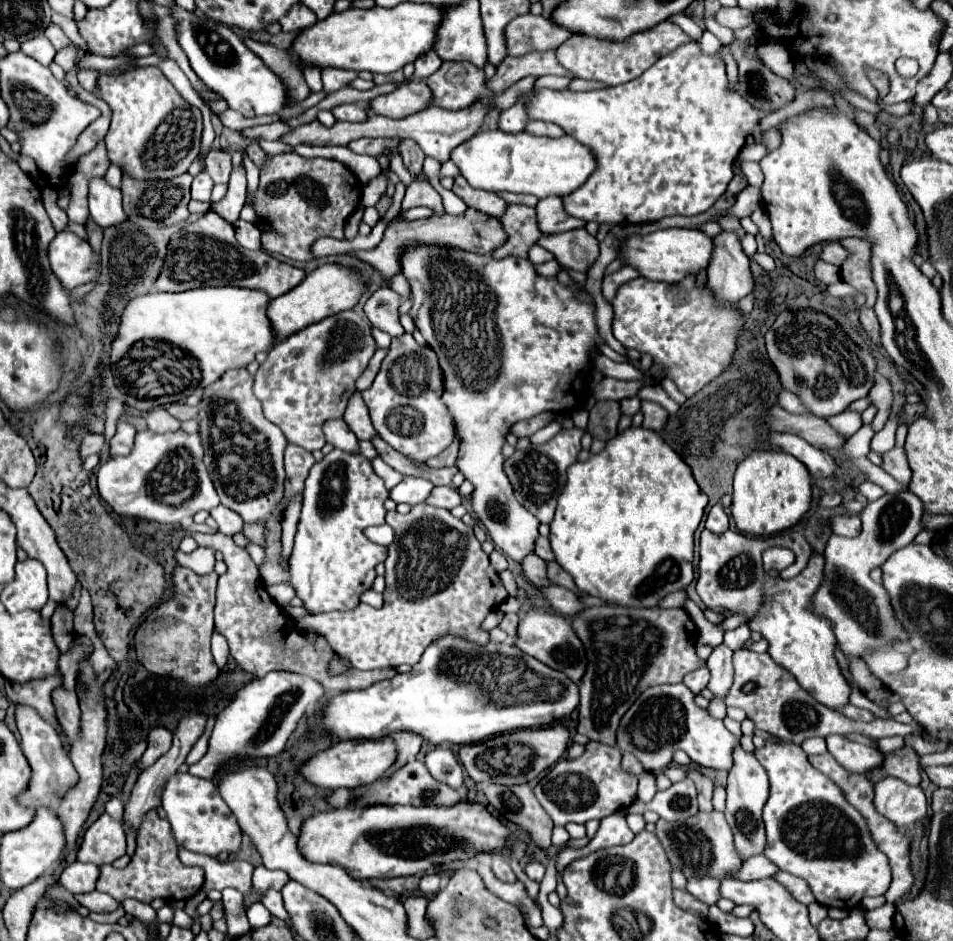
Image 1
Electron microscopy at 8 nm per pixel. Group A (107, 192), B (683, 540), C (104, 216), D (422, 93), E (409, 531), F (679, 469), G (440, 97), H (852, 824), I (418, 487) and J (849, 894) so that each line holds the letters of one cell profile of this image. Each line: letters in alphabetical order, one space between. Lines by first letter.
A C
B F
D
E
G
H J
I

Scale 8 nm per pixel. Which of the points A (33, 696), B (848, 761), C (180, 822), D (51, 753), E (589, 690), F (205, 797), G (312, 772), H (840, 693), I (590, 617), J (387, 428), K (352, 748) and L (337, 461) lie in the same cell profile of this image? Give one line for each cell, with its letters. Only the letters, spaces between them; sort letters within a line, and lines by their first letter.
A
B
C F
D
E I
G K
H
J
L

